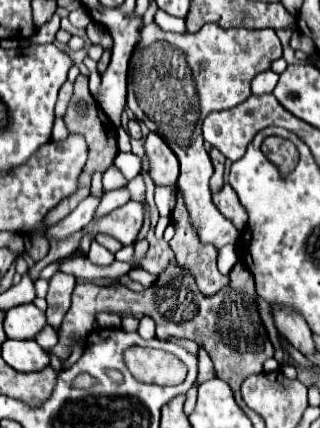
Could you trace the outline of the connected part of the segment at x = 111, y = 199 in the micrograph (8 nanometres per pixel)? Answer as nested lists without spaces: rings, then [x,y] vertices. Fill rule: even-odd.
[[[127,188],[107,192],[107,194],[103,196],[103,200],[101,200],[101,204],[99,204],[99,208],[97,208],[97,212],[95,212],[95,218],[97,218],[97,216],[103,216],[103,214],[105,214],[105,212],[109,212],[109,210],[115,210],[115,208],[119,208],[119,206],[127,204],[129,200],[131,200],[131,192],[129,192]]]

